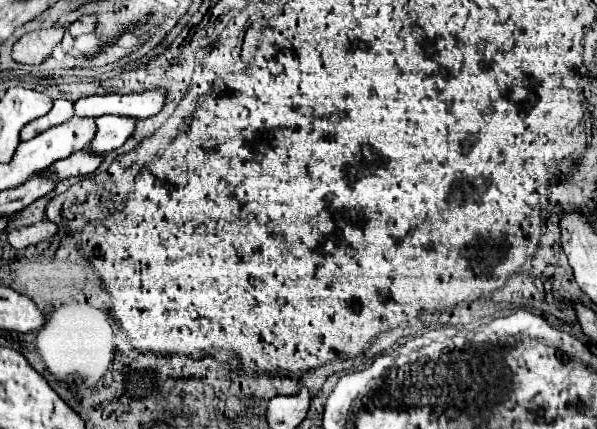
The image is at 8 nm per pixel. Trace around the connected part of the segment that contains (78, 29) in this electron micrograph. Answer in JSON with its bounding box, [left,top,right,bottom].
[68,18,94,38]

